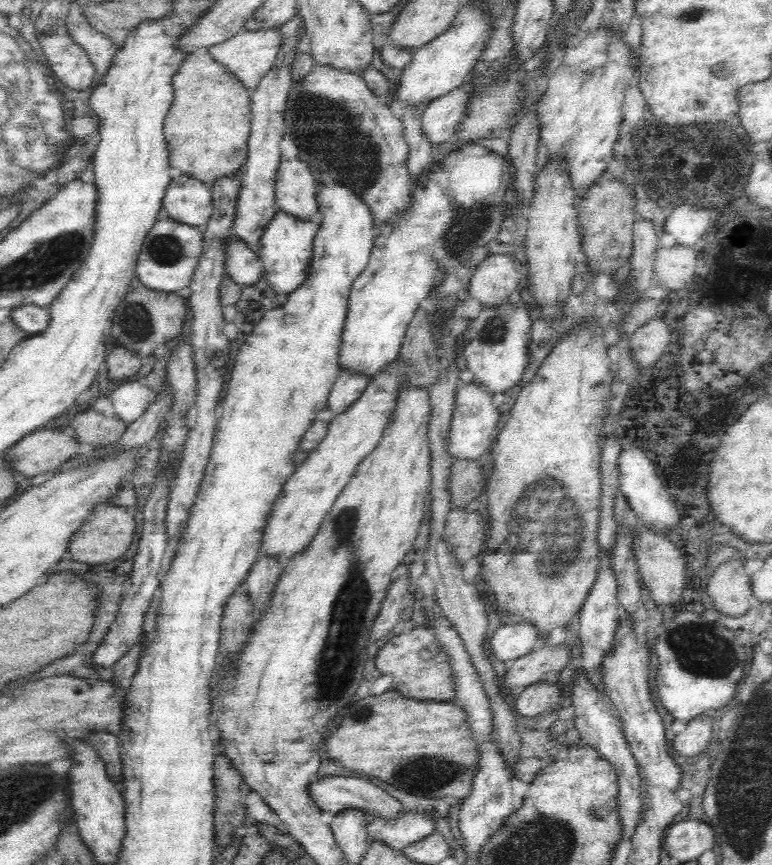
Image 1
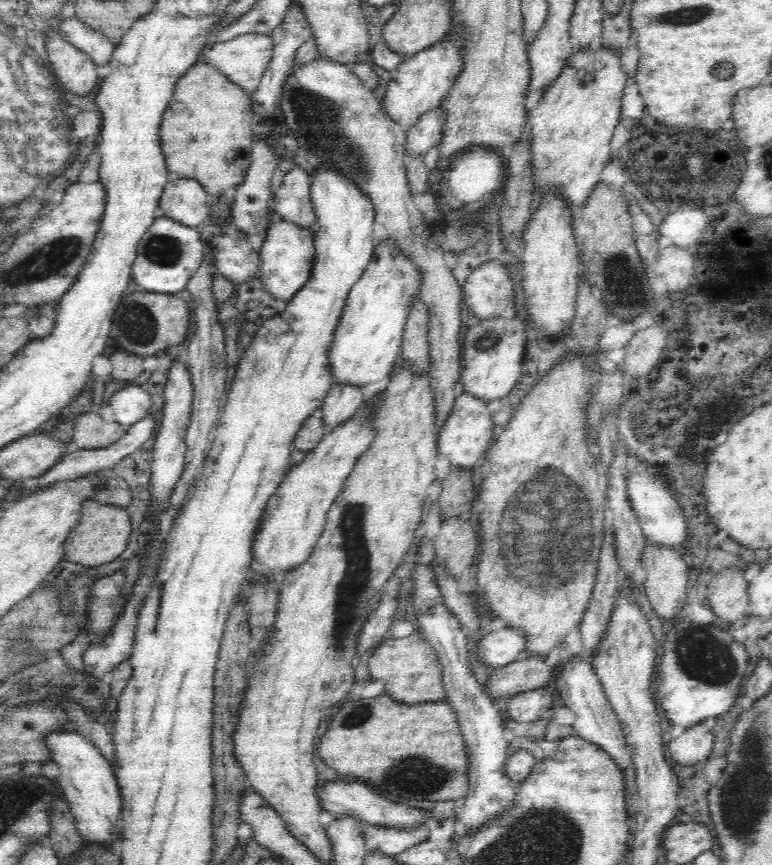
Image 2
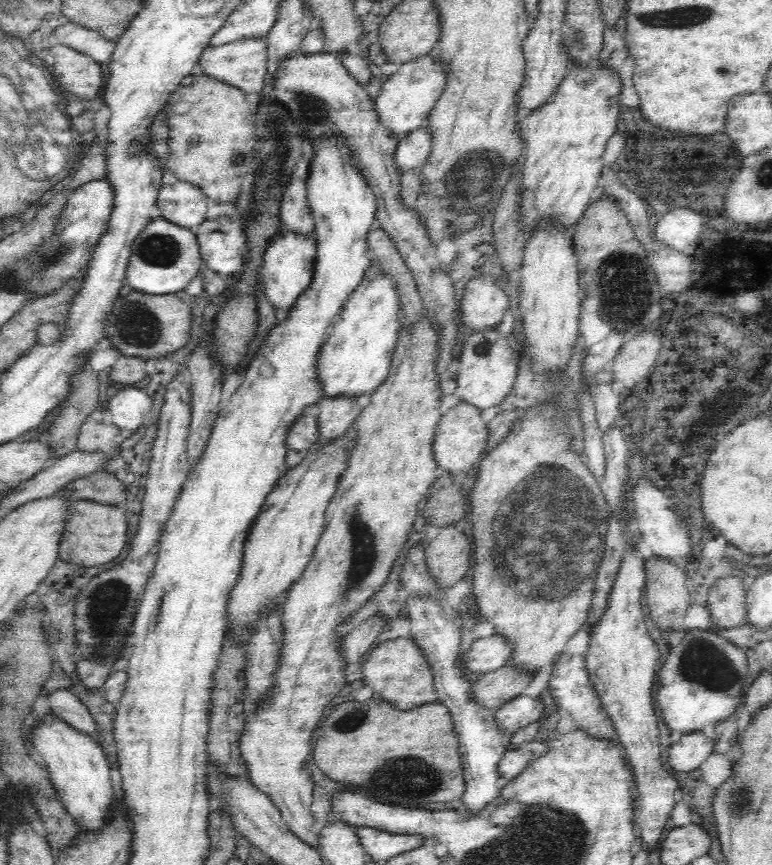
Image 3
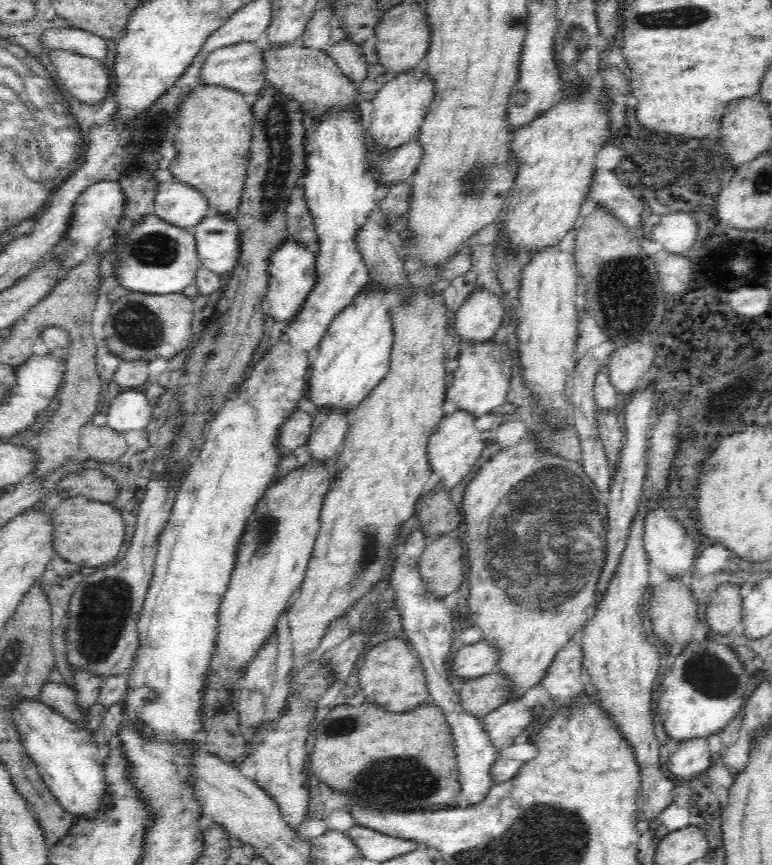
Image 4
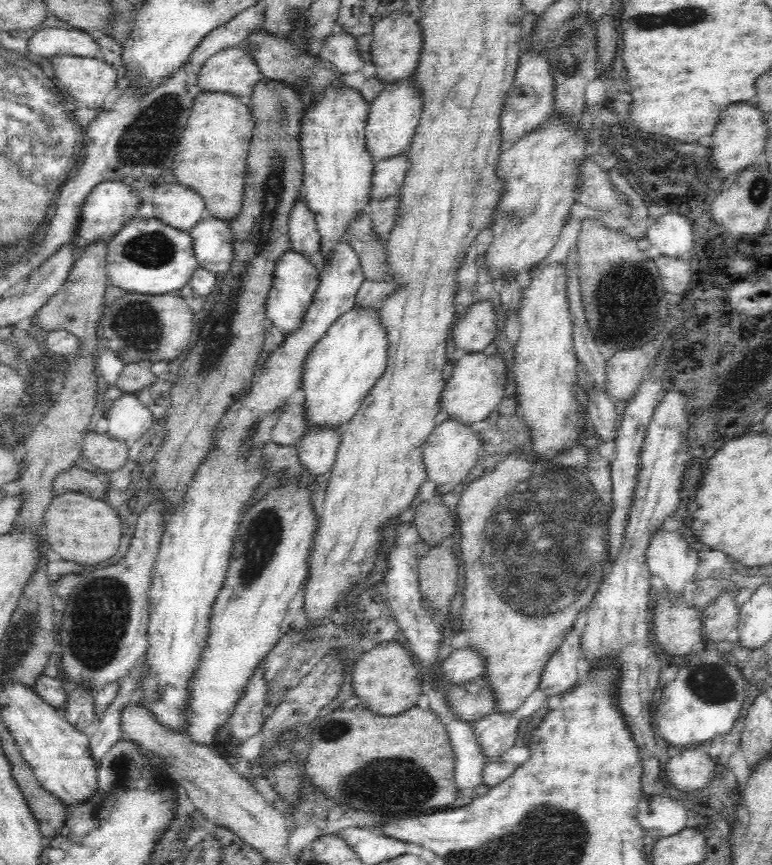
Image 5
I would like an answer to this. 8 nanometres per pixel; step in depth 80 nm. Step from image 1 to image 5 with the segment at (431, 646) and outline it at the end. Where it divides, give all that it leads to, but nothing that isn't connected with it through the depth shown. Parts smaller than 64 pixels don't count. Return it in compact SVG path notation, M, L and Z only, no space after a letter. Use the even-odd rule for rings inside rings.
M396 641L380 643L380 646L361 653L352 666L350 682L354 696L358 697L358 705L383 717L402 714L407 708L415 706L423 685L421 674L412 663L410 651Z

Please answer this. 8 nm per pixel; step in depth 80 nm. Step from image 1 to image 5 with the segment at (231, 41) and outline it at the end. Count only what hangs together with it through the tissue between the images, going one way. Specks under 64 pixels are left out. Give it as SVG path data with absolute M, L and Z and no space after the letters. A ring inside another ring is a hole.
M242 45L208 58L196 76L196 84L204 92L236 95L246 105L260 76L258 65Z

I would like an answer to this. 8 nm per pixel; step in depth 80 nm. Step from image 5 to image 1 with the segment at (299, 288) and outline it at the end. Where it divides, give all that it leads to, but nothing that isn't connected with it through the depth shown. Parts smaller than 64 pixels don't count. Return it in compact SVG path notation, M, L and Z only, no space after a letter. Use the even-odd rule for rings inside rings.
M278 210L264 229L256 250L262 261L263 278L274 293L288 296L304 284L313 259L313 240L318 225L312 221L296 219Z

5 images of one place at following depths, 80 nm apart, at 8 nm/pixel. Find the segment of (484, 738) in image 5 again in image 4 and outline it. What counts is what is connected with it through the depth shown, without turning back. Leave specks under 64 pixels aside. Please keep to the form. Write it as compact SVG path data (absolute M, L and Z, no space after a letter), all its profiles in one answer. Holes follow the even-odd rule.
M522 698L502 704L494 712L482 718L484 731L494 747L494 753L500 754L514 744L515 738L531 724L532 712L524 705Z

